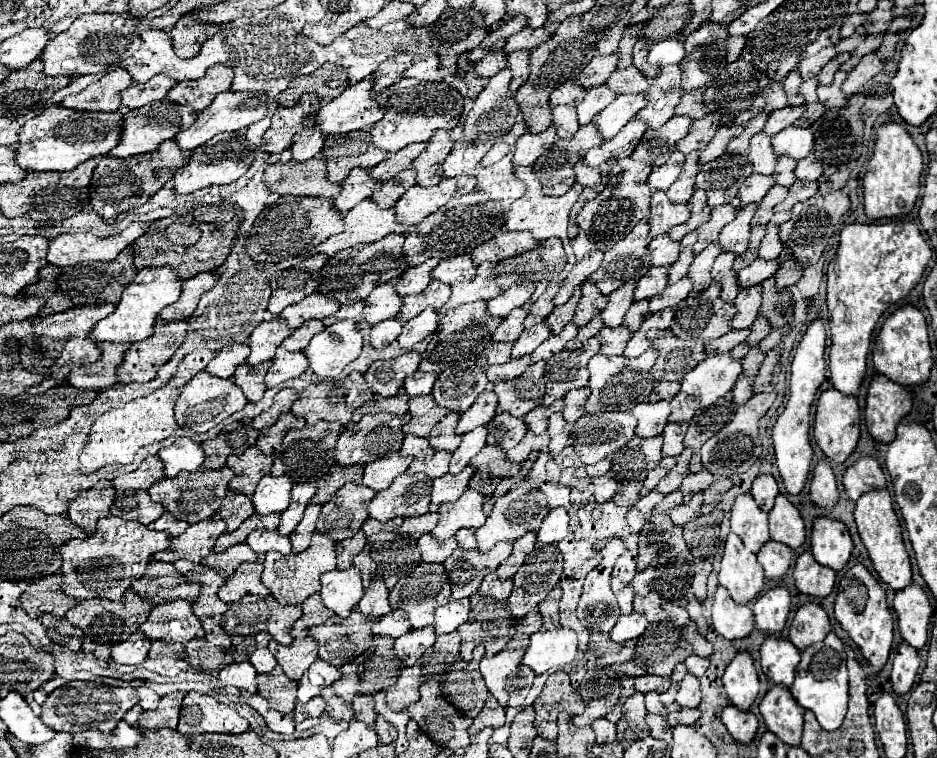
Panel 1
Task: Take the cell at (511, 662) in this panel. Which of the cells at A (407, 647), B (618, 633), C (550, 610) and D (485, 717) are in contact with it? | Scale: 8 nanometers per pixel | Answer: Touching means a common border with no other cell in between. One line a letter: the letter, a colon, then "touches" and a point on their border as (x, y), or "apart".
A: apart
B: apart
C: apart
D: touches (499, 703)

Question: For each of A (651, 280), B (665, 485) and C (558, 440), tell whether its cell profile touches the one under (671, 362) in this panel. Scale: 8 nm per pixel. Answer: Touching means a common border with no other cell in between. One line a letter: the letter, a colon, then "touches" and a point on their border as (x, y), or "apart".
A: apart
B: apart
C: apart

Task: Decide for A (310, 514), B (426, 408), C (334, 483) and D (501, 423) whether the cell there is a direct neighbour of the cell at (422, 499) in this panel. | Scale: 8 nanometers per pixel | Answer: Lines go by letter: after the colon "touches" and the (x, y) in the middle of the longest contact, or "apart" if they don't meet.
A: apart
B: apart
C: apart
D: apart

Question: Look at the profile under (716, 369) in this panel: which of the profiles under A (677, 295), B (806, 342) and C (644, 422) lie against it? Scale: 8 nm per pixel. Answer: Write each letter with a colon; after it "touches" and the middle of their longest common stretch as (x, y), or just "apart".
A: apart
B: apart
C: touches (670, 410)

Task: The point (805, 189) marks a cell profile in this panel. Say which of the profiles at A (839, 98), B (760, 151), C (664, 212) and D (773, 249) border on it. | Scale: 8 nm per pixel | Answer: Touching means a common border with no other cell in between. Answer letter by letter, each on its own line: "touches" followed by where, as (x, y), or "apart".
A: apart
B: apart
C: apart
D: touches (782, 210)

